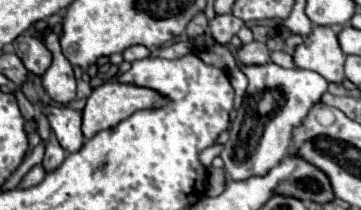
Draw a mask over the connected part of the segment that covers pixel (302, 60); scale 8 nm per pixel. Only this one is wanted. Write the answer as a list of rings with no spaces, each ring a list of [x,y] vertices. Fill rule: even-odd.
[[[315,26],[311,36],[307,36],[301,46],[297,46],[293,58],[299,68],[319,72],[327,82],[341,84],[345,78],[345,54],[339,46],[337,32],[329,26]]]

